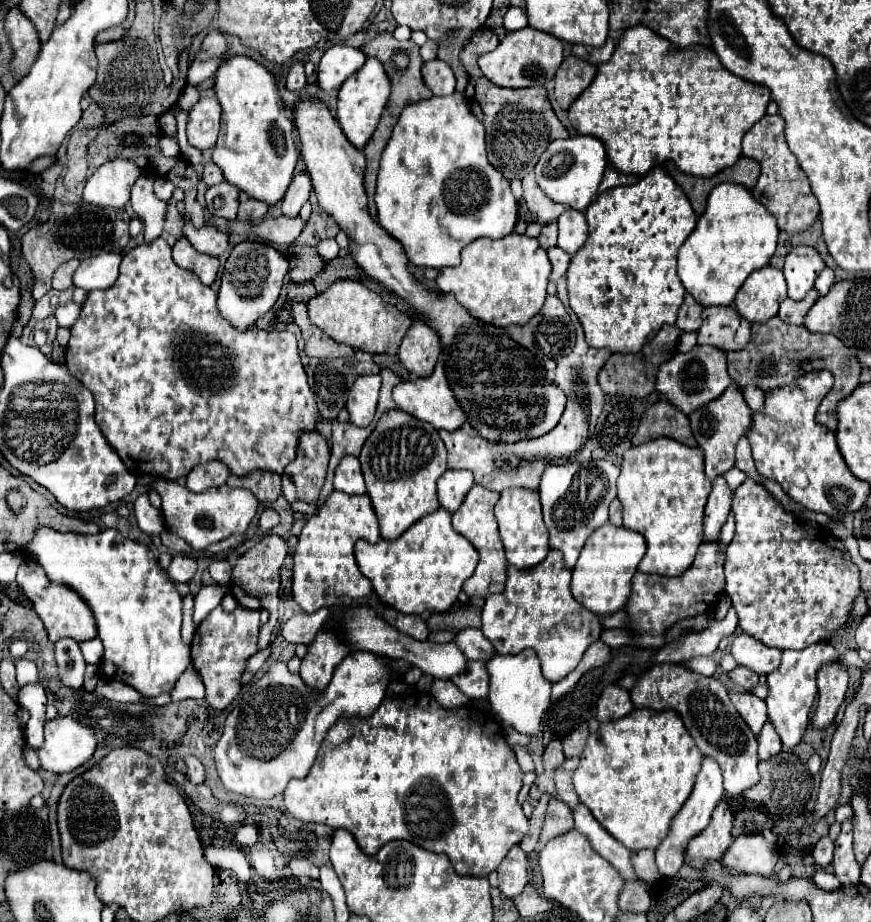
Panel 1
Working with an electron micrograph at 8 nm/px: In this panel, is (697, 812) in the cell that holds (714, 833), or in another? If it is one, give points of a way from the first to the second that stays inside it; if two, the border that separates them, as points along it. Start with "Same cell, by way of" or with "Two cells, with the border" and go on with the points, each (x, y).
Two cells, with the border (685, 862), (685, 853), (689, 842), (707, 828), (717, 804), (720, 801), (724, 801)

